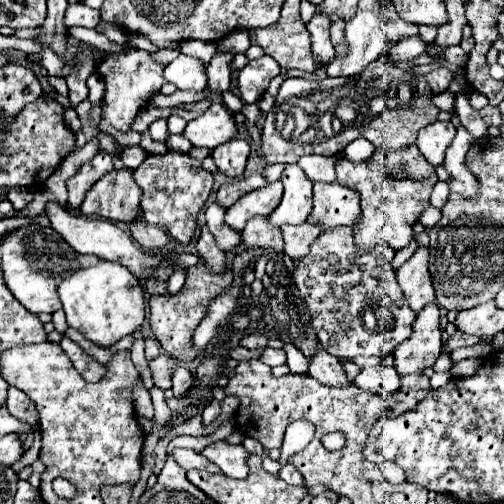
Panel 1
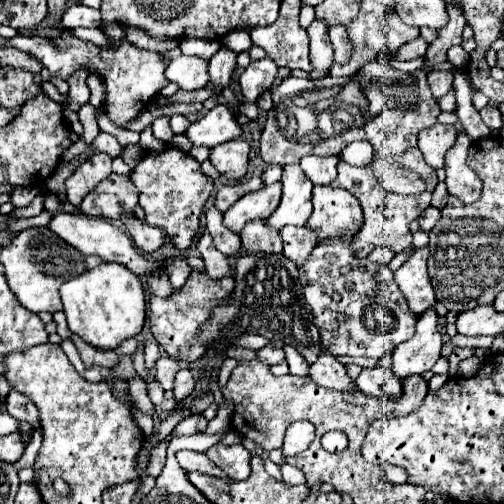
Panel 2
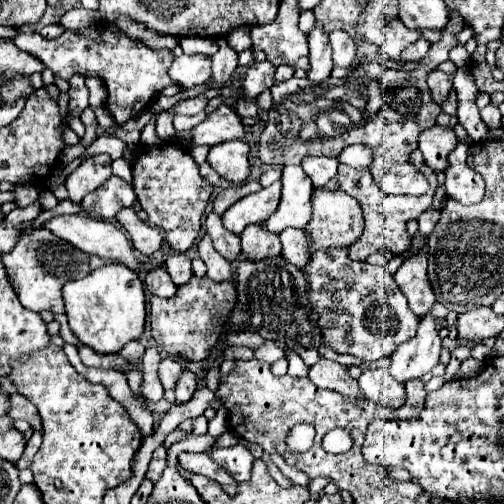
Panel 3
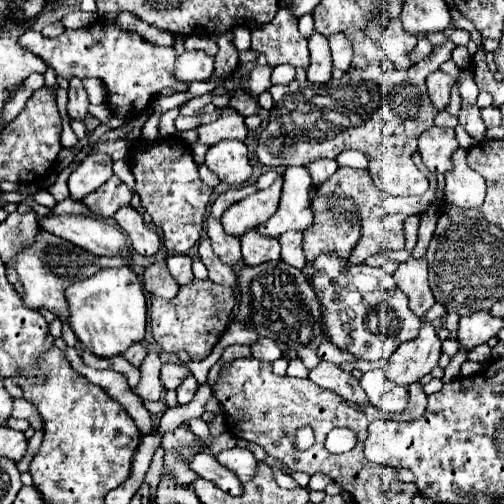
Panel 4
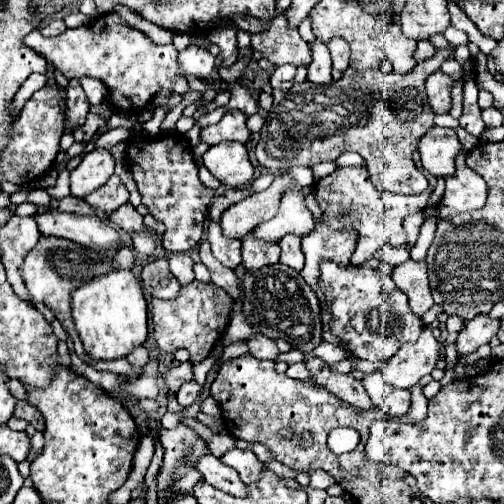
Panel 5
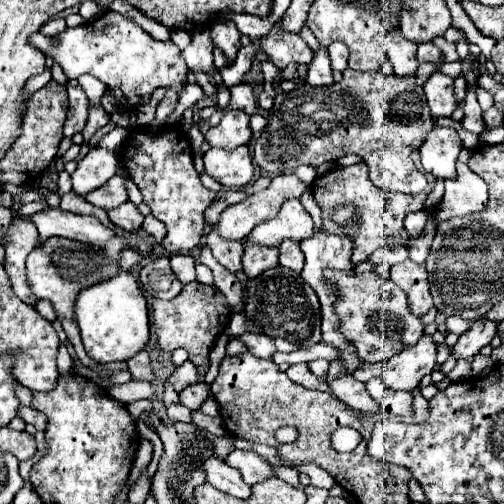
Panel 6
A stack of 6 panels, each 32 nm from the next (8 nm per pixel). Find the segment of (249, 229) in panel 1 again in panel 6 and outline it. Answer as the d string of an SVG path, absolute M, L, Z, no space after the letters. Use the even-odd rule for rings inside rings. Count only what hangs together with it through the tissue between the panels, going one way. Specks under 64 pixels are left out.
M244 242L244 256L242 266L246 276L256 278L266 268L272 268L278 264L278 248L264 248L260 244L248 244Z

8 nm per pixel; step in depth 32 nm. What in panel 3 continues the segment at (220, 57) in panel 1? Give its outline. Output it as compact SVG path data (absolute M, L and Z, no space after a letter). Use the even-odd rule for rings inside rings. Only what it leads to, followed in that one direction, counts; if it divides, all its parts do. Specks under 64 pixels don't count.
M218 38L220 50L212 56L212 82L224 86L238 66L238 54L228 46L226 38Z

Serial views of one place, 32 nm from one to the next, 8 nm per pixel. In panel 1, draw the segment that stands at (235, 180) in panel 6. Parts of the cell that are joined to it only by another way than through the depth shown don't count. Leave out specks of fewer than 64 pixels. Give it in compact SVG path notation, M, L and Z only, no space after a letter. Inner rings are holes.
M232 138L220 146L216 146L212 150L212 156L214 156L214 162L218 166L220 172L224 172L226 176L240 176L246 168L246 160L248 160L248 152L250 152L250 146L246 140L238 140L238 138Z

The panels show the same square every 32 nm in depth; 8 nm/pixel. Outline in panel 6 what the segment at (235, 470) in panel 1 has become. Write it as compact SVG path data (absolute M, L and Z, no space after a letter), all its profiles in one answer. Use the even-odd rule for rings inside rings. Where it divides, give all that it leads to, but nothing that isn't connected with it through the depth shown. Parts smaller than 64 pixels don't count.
M234 450L226 456L224 460L228 466L236 468L240 474L242 474L242 480L246 484L256 484L256 482L262 482L264 478L268 478L272 472L270 464L266 460L262 460L258 454L254 452L246 452L246 450Z

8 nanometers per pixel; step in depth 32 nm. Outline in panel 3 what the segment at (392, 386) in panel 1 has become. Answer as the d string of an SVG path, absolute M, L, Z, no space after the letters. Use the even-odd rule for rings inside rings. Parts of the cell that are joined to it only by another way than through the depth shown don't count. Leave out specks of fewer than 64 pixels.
M368 368L358 378L358 386L364 392L366 398L382 404L382 406L394 406L398 408L404 402L404 386L392 376L388 376L386 368Z

